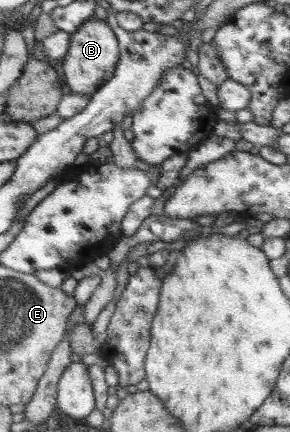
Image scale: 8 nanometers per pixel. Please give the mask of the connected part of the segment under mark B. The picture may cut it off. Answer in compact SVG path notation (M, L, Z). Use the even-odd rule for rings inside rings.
M94 17L80 26L71 35L70 48L63 57L62 69L64 69L66 85L70 87L71 93L91 96L113 76L116 64L120 61L119 44L107 22L99 21Z

